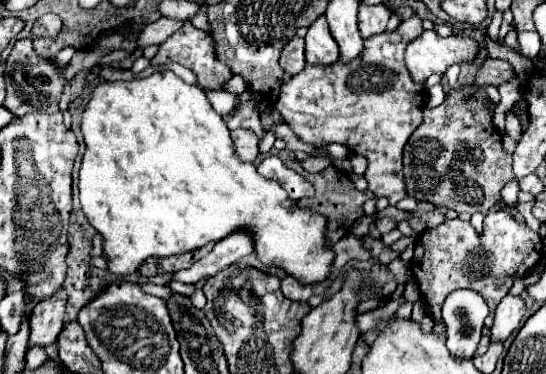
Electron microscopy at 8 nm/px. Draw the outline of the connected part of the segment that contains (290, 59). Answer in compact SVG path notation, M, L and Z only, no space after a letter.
M295 36L293 40L287 42L287 46L281 52L279 58L279 66L283 68L285 74L295 76L297 72L301 72L301 68L305 68L305 40Z

